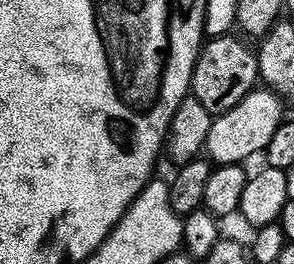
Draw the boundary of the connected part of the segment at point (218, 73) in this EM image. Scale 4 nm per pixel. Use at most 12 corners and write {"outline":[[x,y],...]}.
{"outline":[[236,37],[206,40],[190,94],[214,117],[250,96],[256,54]]}

